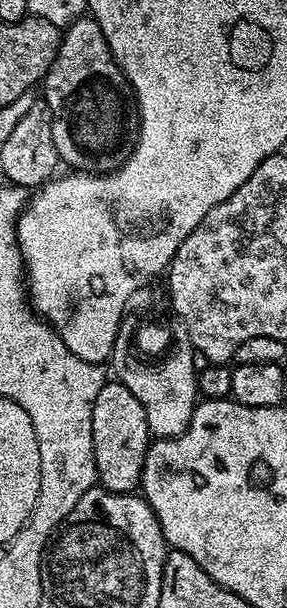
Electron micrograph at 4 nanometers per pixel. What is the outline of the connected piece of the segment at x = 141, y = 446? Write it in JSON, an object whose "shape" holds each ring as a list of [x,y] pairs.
{"shape":[[[105,381],[102,393],[94,400],[94,417],[92,418],[92,440],[94,441],[94,461],[96,462],[96,478],[99,486],[106,491],[117,491],[119,495],[135,492],[141,486],[144,477],[144,462],[150,436],[146,425],[146,409],[142,409],[142,401],[126,389],[118,381]]]}

